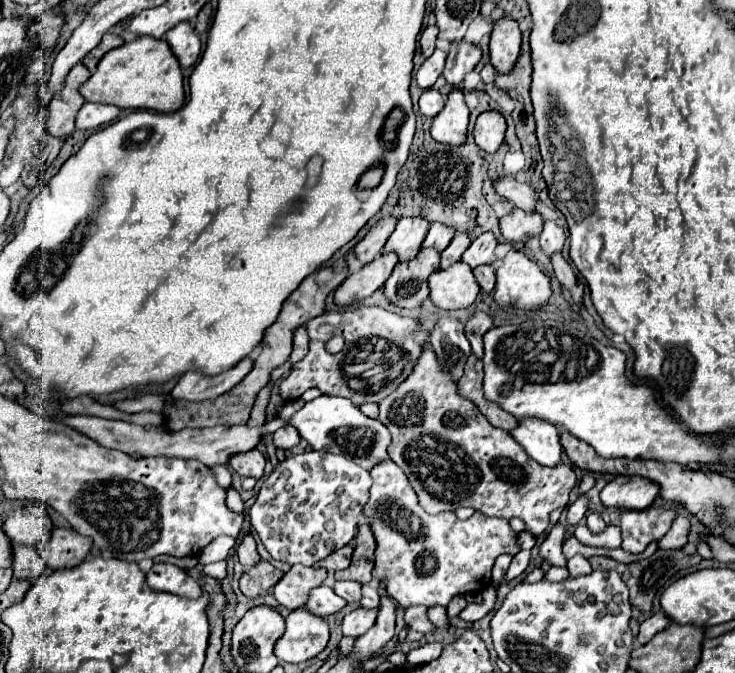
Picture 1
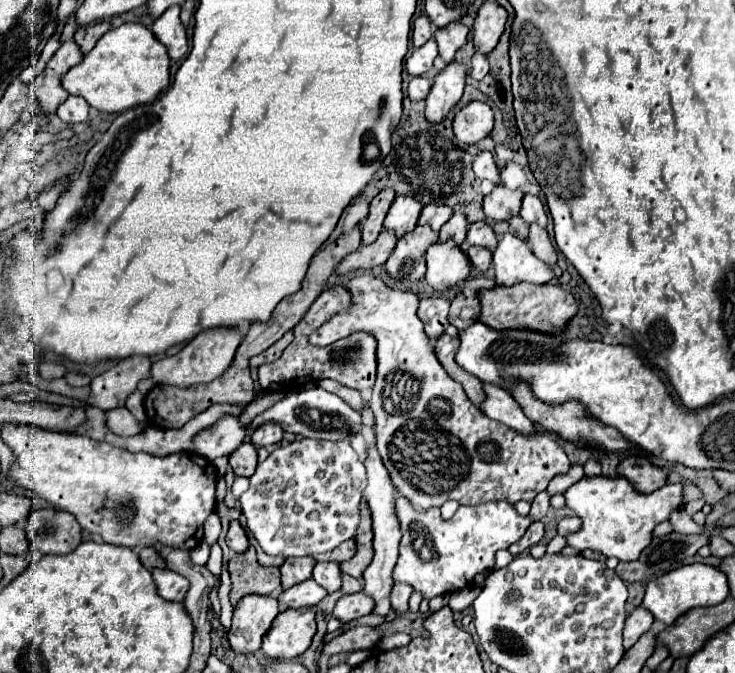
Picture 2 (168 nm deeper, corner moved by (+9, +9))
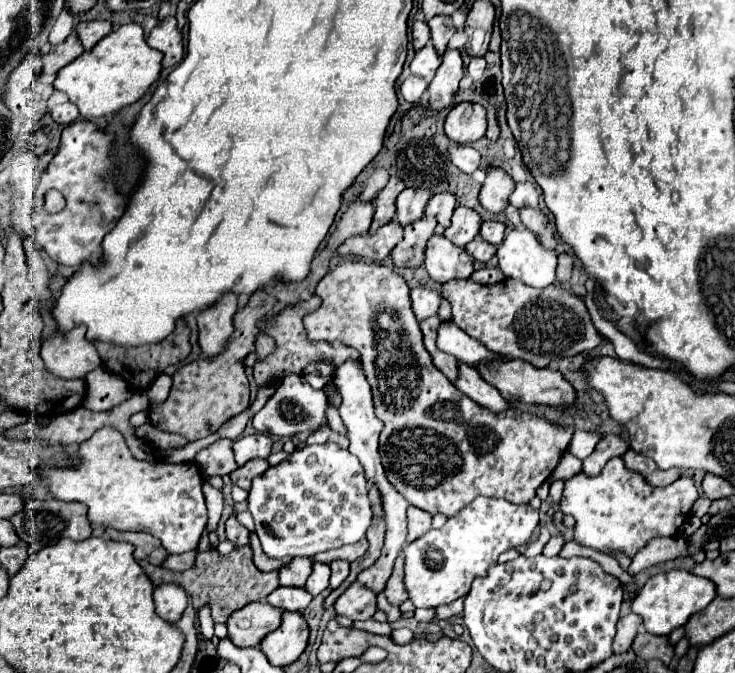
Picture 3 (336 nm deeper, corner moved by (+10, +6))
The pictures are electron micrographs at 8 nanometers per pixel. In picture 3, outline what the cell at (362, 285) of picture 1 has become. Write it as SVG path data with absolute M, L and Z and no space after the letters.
M398 222L384 224L374 234L354 236L338 248L338 256L362 256L372 262L384 260L392 248L402 240L402 226Z

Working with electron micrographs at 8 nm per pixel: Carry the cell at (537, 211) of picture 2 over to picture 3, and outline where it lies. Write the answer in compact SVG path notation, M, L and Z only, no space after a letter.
M522 182L522 184L516 184L516 190L512 192L510 196L510 204L516 206L518 210L520 208L538 208L538 190L534 184L530 182Z

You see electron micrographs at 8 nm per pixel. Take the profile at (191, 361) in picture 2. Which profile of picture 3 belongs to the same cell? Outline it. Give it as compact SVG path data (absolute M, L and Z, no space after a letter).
M226 296L214 308L200 312L198 318L198 344L200 358L214 358L226 350L226 344L234 332L236 296Z

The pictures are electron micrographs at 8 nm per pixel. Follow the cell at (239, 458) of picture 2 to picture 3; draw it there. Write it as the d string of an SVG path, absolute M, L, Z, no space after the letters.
M254 458L254 460L246 462L244 466L236 468L234 472L230 472L230 480L232 480L232 484L236 484L236 486L240 486L240 488L250 490L250 482L252 482L252 478L258 476L258 474L262 474L268 466L270 466L270 464L268 464L266 460L262 460L262 458Z

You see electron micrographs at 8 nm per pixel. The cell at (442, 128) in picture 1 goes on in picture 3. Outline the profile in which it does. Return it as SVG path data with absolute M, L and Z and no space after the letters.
M446 50L442 64L428 86L428 104L432 110L448 108L458 92L458 82L462 80L464 66L458 50Z

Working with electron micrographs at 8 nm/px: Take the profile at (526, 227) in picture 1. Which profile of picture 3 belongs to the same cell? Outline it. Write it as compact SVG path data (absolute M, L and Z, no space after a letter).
M490 168L480 190L480 204L492 214L504 212L508 198L514 192L514 180L502 168Z

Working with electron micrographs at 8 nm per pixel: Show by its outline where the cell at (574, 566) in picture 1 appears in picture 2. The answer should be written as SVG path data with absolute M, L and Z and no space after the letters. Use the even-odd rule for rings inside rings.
M583 477L565 491L567 507L581 519L581 529L567 535L567 543L579 551L593 549L619 561L635 561L651 543L653 529L667 521L669 515L681 507L683 485L669 483L653 493L639 493L625 477ZM599 483L605 483L599 487Z

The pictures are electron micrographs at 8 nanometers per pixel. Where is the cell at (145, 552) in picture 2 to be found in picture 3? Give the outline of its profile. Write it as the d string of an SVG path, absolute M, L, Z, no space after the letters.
M250 546L234 548L226 558L220 558L216 550L198 552L194 568L184 572L184 574L176 574L172 570L158 568L158 566L146 566L144 570L146 570L146 574L154 586L158 586L162 582L178 582L192 596L194 608L200 608L208 602L212 606L214 622L226 622L234 610L246 606L250 602L264 602L280 586L278 584L278 572L274 572L274 570L272 572L260 572L254 566Z

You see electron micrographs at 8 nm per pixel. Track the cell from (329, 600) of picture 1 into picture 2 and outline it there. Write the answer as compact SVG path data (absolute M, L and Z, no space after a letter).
M307 579L299 585L293 585L291 589L283 589L277 593L277 601L285 603L287 607L299 609L299 607L313 607L327 595L325 589L321 589L313 579Z

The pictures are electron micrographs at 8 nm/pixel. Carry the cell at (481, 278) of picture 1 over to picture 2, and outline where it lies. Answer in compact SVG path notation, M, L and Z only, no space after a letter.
M471 245L471 247L467 249L467 255L469 255L469 259L471 259L471 263L473 263L473 267L475 267L477 271L485 273L485 271L489 269L489 265L491 265L491 251L489 251L487 247Z

